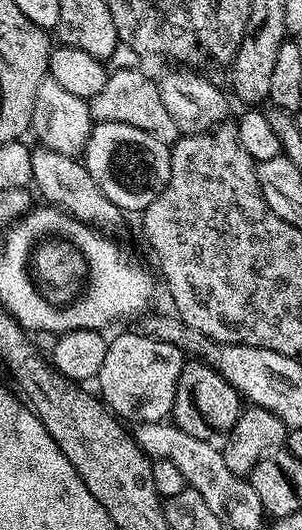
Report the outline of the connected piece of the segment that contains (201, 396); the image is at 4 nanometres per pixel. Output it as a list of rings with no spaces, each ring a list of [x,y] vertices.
[[[187,359],[180,370],[180,378],[176,382],[176,396],[172,402],[170,416],[173,424],[184,434],[192,434],[192,438],[211,442],[225,437],[227,432],[236,426],[238,416],[244,411],[244,401],[238,391],[220,375],[210,364],[203,360]]]

